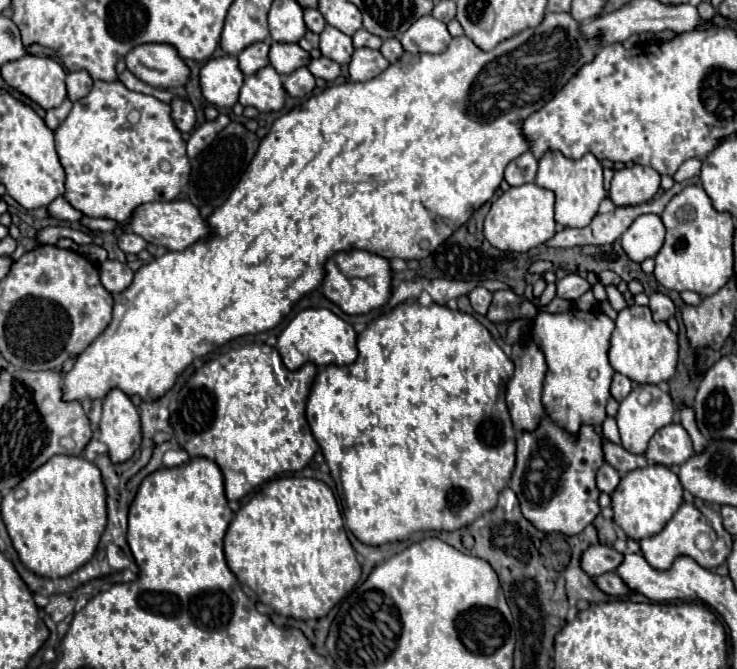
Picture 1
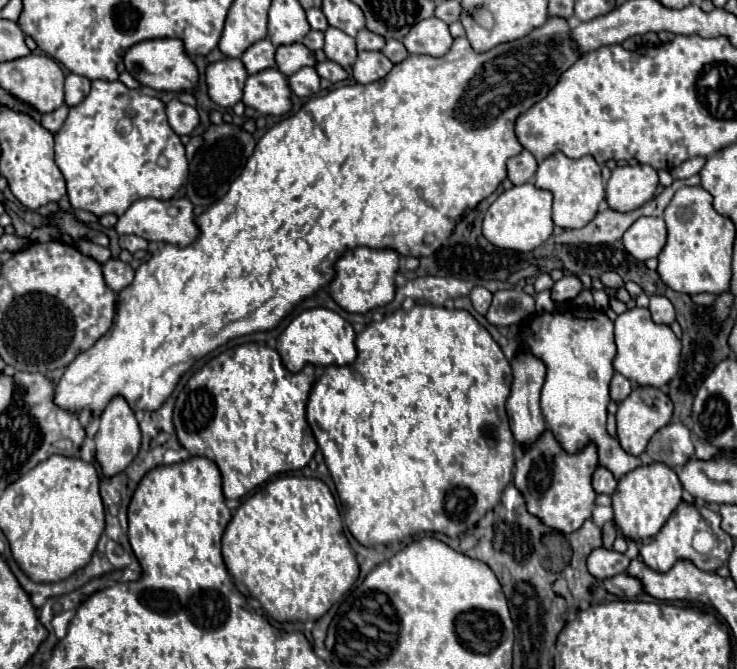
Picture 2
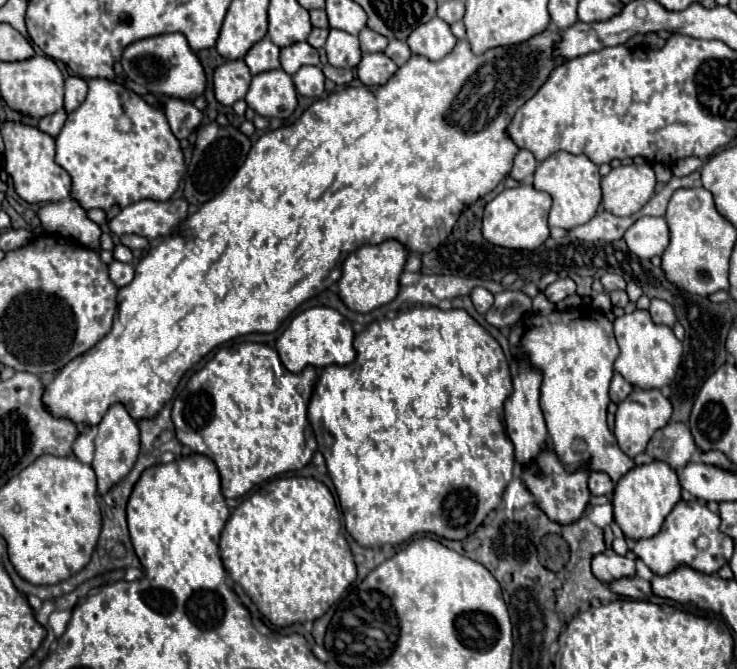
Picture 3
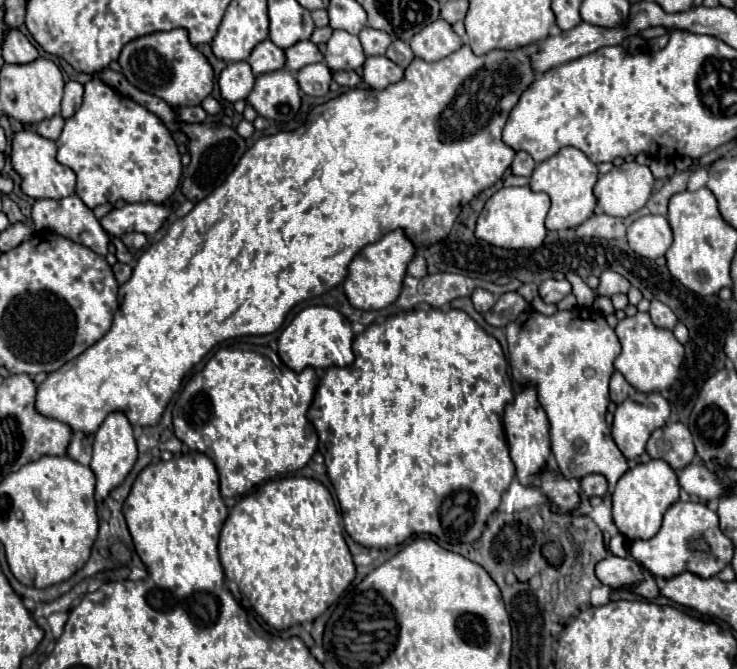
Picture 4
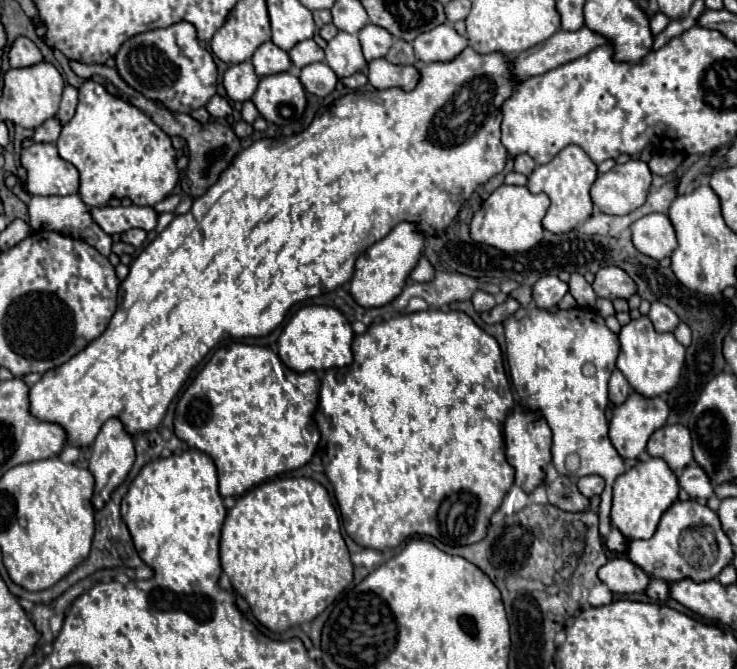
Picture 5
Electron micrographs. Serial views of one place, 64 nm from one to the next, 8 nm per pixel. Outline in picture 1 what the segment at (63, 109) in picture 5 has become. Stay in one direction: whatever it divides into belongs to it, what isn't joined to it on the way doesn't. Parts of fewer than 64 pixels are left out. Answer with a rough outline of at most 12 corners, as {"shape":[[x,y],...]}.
{"shape":[[86,70],[68,72],[68,98],[86,96],[94,80]]}

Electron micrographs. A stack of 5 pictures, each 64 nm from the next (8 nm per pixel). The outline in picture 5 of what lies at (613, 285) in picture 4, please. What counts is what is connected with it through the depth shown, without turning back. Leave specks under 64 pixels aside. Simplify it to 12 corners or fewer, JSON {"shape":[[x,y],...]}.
{"shape":[[600,268],[592,288],[608,300],[628,300],[636,284],[620,268]]}

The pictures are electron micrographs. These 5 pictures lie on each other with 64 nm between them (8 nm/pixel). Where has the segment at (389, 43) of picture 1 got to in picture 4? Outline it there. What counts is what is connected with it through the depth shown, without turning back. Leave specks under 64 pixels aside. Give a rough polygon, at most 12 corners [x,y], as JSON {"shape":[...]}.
{"shape":[[394,40],[386,56],[406,68],[414,58],[408,42]]}

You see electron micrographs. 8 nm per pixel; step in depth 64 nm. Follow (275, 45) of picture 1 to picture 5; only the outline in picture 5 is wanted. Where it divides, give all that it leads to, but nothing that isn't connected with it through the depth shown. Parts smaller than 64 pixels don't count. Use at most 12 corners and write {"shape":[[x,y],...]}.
{"shape":[[312,38],[288,54],[296,68],[324,60],[324,50]]}

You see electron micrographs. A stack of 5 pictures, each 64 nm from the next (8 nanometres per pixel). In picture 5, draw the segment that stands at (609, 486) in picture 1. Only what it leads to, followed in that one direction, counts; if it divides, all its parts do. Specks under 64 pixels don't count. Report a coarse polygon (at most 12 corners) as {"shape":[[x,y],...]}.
{"shape":[[582,476],[578,490],[592,498],[602,494],[604,480],[600,476]]}

